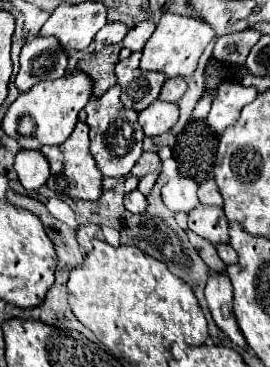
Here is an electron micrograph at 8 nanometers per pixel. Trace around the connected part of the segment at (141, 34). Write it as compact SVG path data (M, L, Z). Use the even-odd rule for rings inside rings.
M153 21L137 23L137 25L131 29L129 37L123 41L123 45L129 47L131 51L141 51L143 45L145 45L145 43L149 41L149 37L153 35L153 31L155 31L155 23L153 23Z

